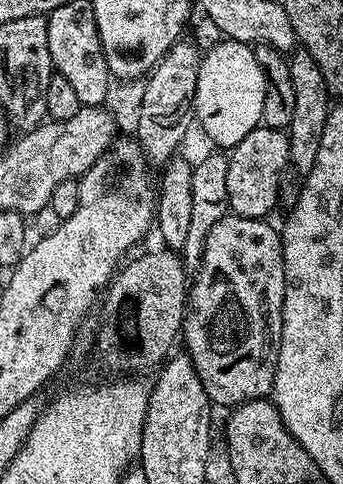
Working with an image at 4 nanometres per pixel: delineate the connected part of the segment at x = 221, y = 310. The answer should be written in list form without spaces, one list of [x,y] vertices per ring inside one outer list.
[[[227,213],[214,228],[208,230],[204,251],[200,257],[199,266],[195,267],[194,277],[187,287],[187,309],[184,311],[184,323],[182,329],[182,344],[189,358],[192,359],[194,368],[202,380],[202,388],[206,388],[206,396],[209,403],[217,407],[231,408],[240,406],[255,398],[268,398],[274,384],[274,372],[278,364],[278,352],[282,344],[282,300],[284,299],[284,257],[282,256],[282,244],[280,243],[280,230],[272,227],[264,218],[244,218],[241,214]]]

